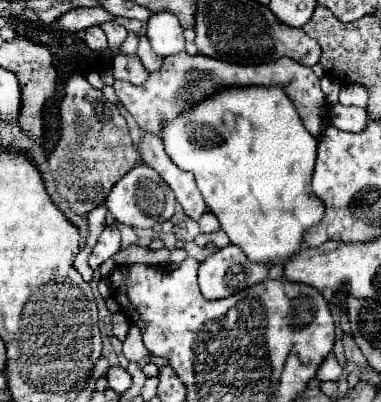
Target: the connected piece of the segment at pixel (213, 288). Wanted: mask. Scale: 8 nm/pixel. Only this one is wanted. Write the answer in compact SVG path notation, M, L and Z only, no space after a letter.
M228 245L200 263L198 283L206 299L222 299L264 281L266 271L268 265L252 263L240 247Z

